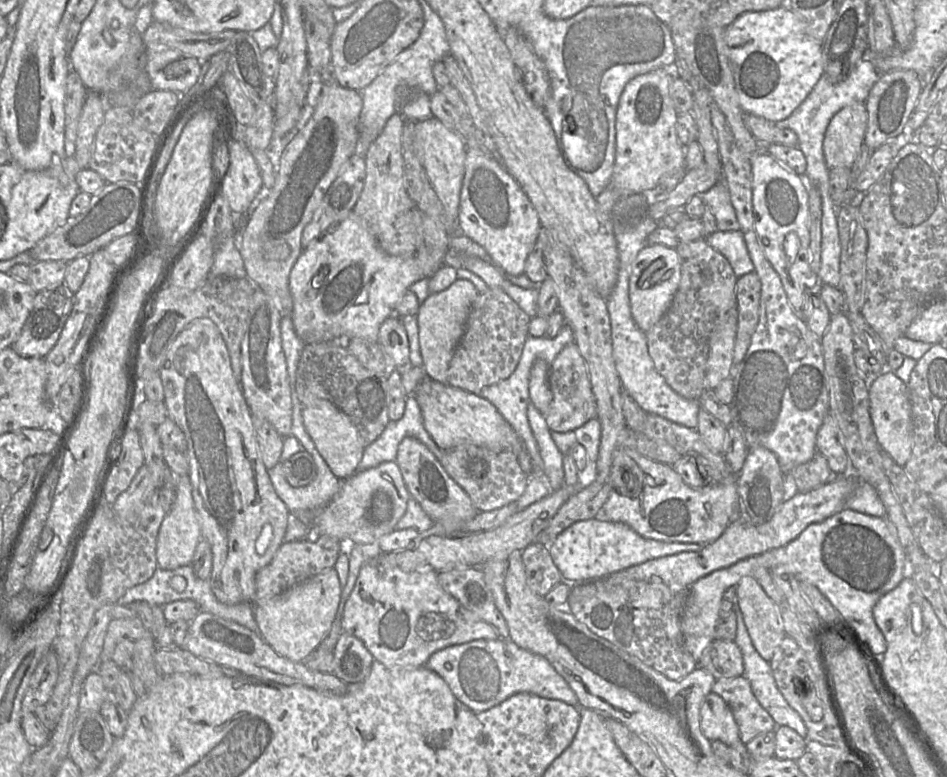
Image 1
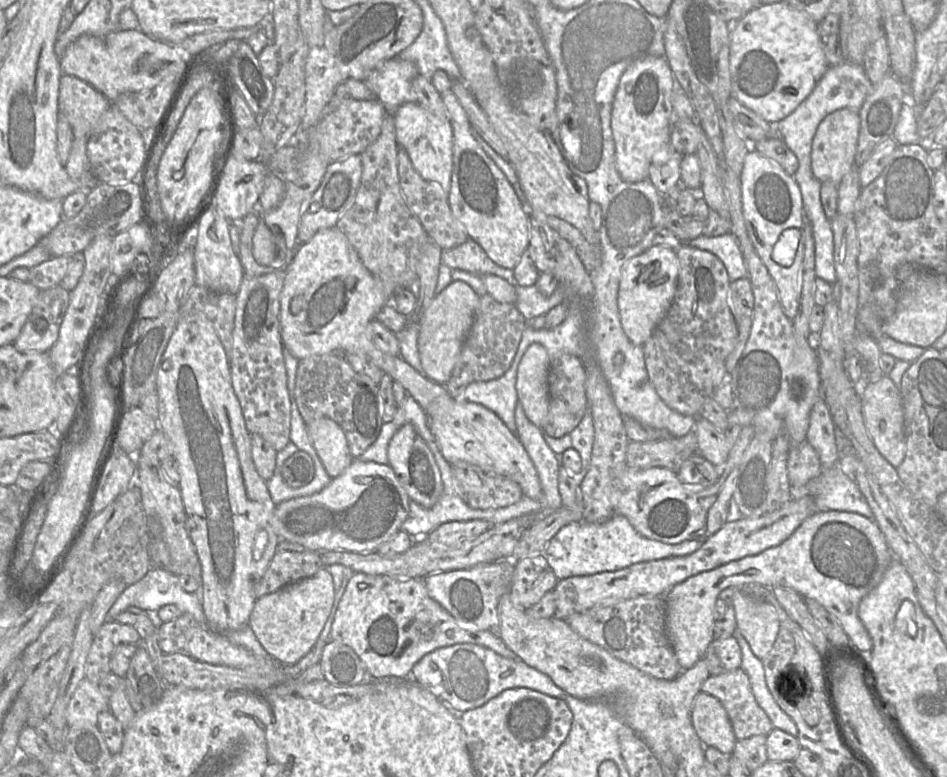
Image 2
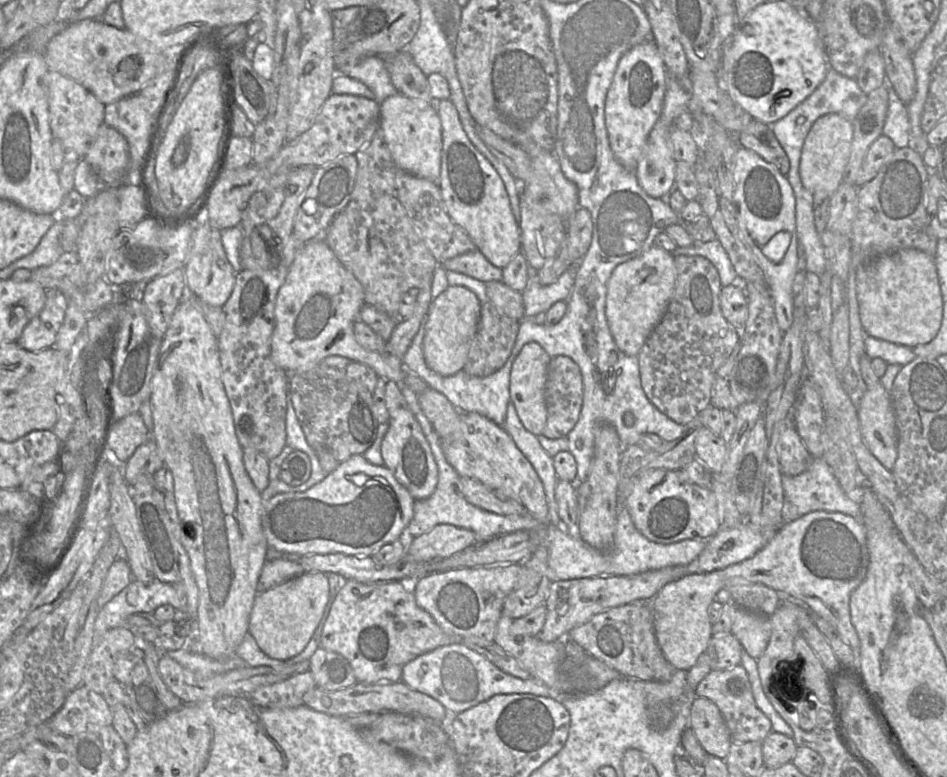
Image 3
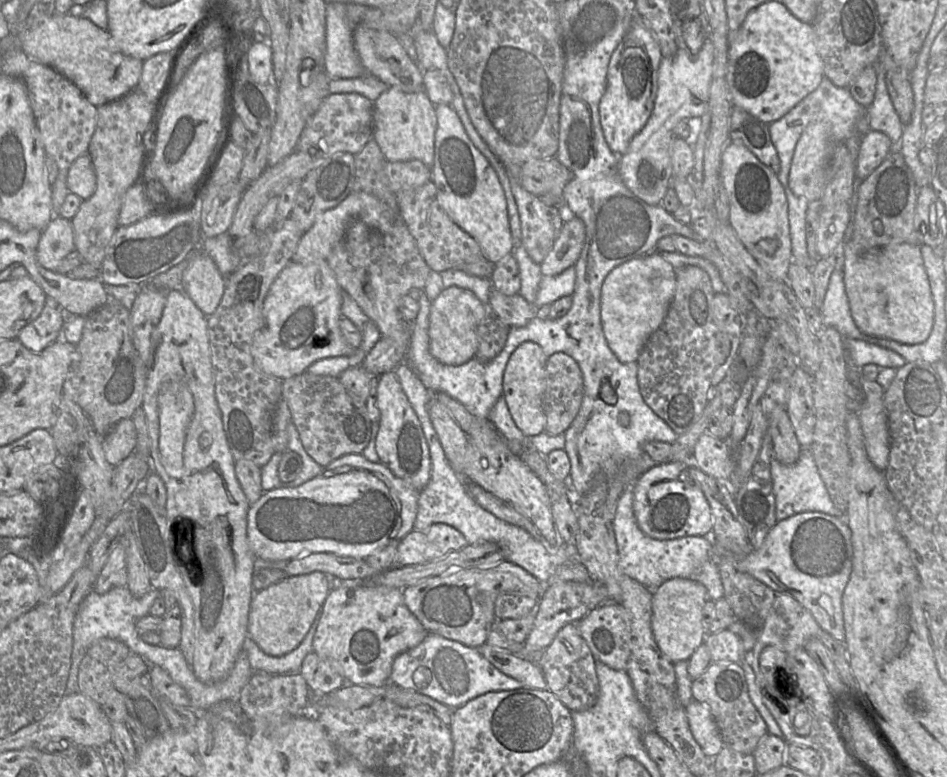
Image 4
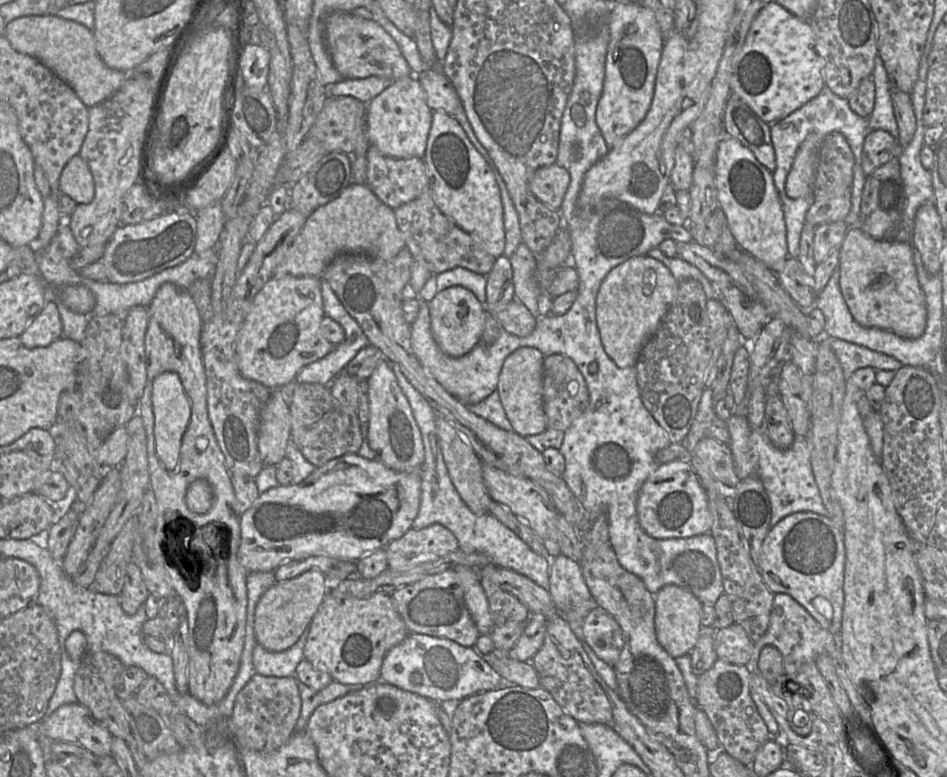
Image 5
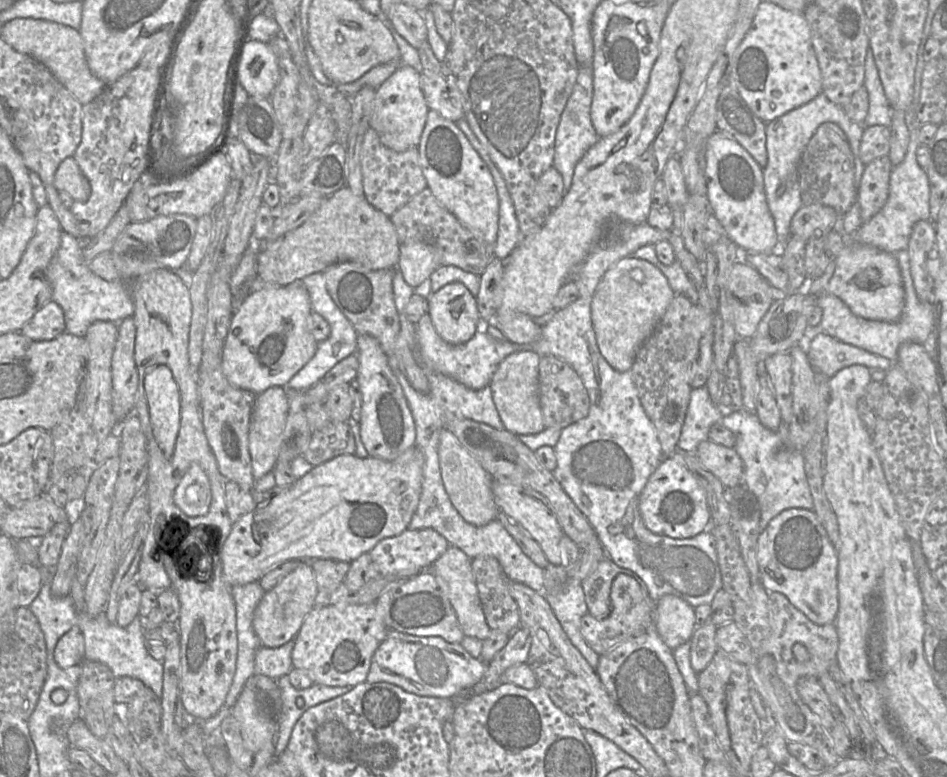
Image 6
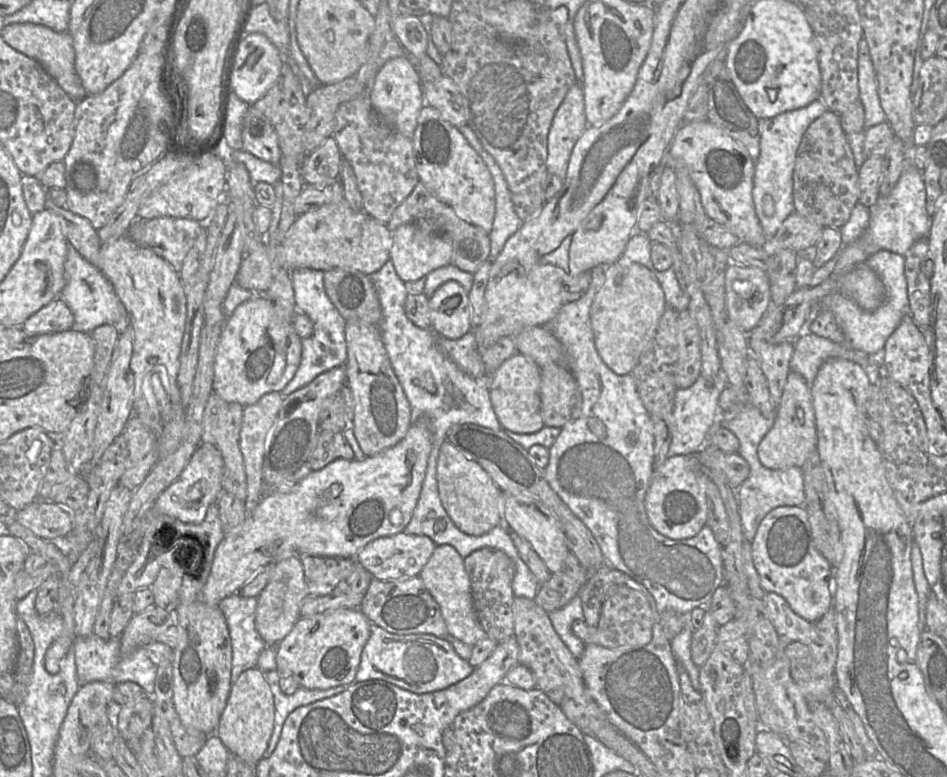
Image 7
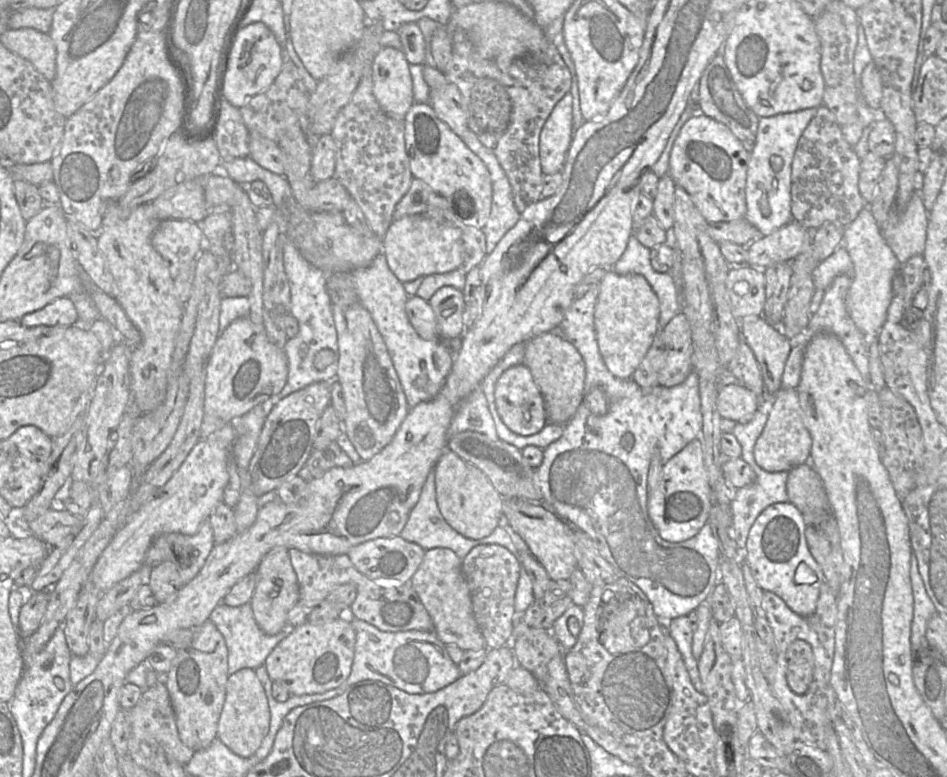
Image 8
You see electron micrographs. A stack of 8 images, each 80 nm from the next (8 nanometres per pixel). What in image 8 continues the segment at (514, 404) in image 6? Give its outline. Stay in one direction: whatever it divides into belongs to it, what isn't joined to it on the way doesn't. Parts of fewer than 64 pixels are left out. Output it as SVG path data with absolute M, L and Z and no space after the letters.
M525 364L512 366L501 374L495 385L494 397L502 422L518 435L534 435L548 423L544 399Z

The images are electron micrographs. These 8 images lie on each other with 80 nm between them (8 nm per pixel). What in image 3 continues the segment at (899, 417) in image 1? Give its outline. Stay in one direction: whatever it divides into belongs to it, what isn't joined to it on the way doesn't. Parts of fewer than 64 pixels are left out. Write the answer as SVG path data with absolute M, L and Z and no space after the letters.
M881 383L867 387L858 403L862 437L870 452L888 470L897 459L897 429L889 391Z

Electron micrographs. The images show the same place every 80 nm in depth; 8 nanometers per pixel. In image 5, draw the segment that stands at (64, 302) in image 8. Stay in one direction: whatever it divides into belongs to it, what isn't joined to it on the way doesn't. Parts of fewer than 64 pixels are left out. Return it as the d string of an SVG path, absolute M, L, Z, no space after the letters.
M48 299L41 313L26 327L19 339L29 348L46 347L63 336L63 324L54 299Z

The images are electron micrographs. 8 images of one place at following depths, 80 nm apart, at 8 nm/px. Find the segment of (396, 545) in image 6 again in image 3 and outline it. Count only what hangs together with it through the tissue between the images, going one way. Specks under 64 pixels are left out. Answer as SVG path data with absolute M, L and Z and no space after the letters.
M438 524L426 533L410 538L406 554L415 560L444 559L475 545L474 532L452 524Z

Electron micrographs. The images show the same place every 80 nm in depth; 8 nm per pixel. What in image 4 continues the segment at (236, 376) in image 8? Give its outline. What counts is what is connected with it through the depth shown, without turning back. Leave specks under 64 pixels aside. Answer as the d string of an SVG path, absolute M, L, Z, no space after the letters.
M327 260L310 264L290 262L265 297L265 323L251 345L255 366L267 375L285 380L306 372L317 360L353 355L357 348L346 342L339 328L343 295Z

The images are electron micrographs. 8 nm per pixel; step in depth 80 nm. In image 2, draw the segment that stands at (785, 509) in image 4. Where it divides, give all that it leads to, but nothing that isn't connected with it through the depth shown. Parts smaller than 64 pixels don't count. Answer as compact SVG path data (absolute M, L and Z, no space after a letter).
M838 463L824 468L821 474L803 487L791 486L791 499L809 495L818 511L838 510L861 514L872 518L873 513L851 475L847 475Z

